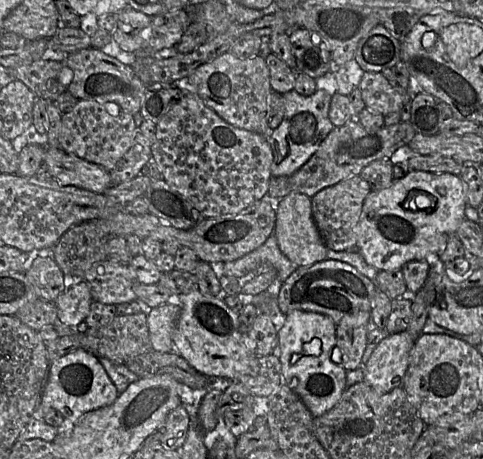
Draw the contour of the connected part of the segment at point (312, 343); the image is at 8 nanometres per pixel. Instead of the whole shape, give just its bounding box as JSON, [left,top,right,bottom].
[277,310,347,417]

